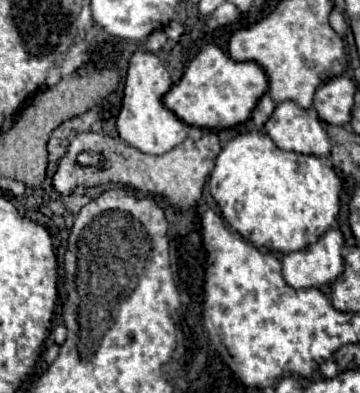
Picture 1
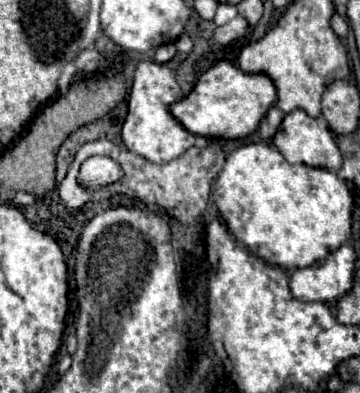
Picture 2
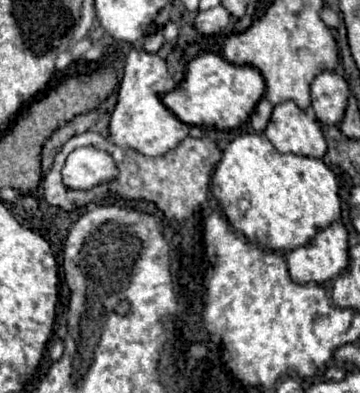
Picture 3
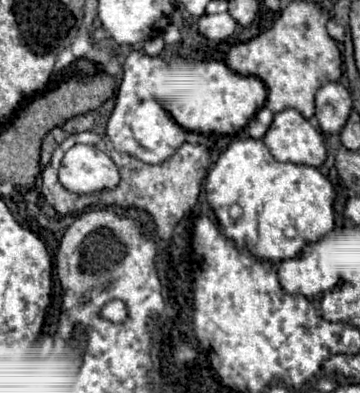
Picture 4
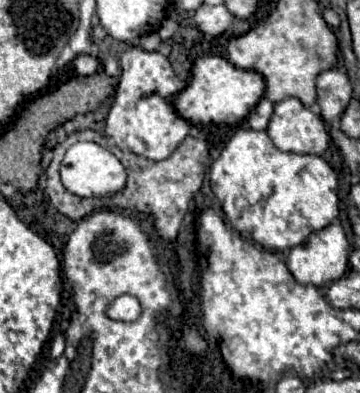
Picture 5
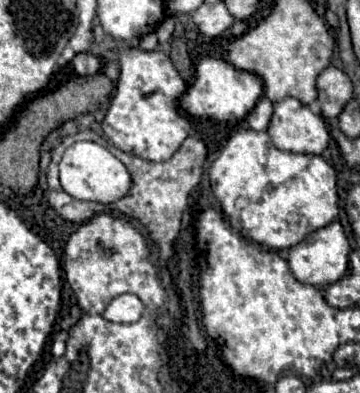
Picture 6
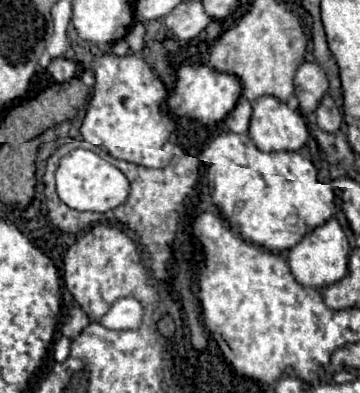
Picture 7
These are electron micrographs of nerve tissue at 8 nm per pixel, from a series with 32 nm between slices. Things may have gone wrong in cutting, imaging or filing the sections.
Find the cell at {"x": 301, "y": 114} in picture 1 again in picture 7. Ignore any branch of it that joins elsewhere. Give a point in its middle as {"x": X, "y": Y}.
{"x": 275, "y": 128}

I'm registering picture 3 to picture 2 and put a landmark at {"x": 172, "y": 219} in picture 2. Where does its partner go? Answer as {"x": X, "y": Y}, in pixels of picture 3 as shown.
{"x": 169, "y": 213}

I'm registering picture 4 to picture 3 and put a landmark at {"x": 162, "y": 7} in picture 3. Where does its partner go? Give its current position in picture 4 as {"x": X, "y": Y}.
{"x": 166, "y": 10}

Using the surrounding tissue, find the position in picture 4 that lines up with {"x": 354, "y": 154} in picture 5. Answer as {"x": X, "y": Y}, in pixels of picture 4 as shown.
{"x": 351, "y": 167}

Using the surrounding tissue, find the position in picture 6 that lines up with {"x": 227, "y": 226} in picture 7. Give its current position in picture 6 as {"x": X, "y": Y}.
{"x": 228, "y": 224}

